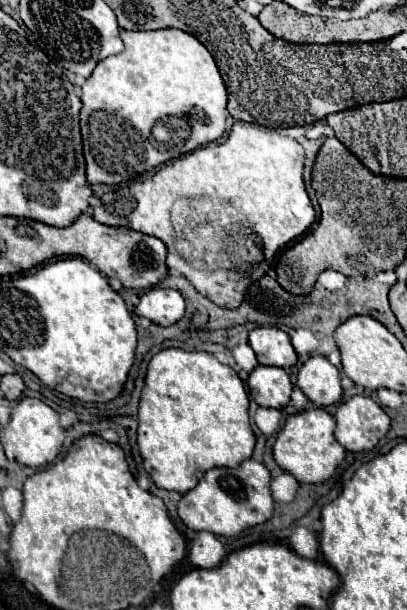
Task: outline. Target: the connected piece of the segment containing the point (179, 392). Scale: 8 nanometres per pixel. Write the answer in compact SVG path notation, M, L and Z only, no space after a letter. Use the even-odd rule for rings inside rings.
M162 349L148 365L146 385L138 407L138 447L144 459L144 469L156 483L156 487L186 493L200 477L212 467L240 467L242 461L252 457L256 437L248 417L248 391L238 373L220 363L212 353L186 351L186 349Z

